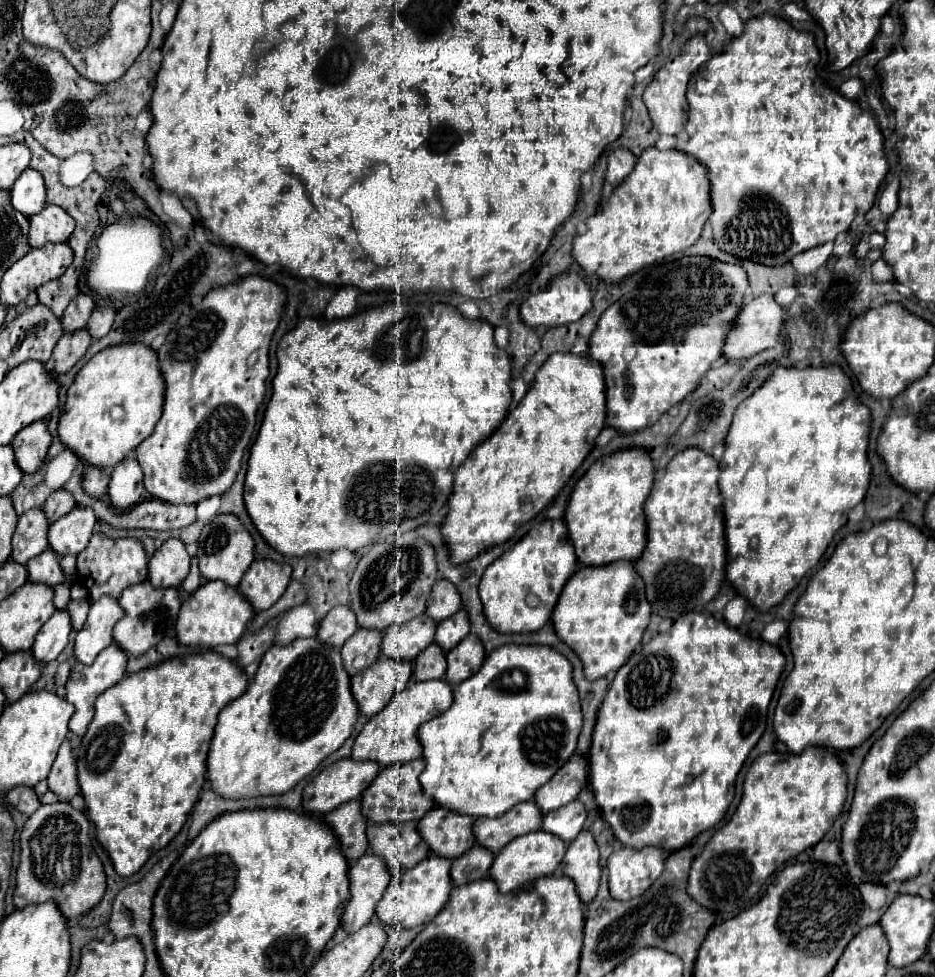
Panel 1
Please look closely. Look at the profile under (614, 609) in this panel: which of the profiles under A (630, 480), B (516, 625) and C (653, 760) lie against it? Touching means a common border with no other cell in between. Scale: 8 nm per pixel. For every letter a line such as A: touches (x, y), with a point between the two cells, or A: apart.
A: touches (607, 564)
B: touches (561, 591)
C: touches (628, 658)

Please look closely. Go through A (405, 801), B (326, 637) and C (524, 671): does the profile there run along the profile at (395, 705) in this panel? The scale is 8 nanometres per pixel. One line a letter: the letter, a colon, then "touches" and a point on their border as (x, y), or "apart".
A: touches (400, 763)
B: apart
C: touches (432, 718)

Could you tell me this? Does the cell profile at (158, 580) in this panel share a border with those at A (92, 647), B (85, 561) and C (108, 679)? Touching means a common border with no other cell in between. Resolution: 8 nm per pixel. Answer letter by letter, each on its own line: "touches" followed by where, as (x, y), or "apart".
A: apart
B: touches (147, 568)
C: apart

